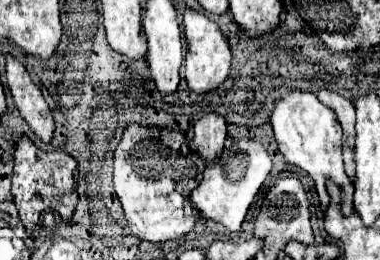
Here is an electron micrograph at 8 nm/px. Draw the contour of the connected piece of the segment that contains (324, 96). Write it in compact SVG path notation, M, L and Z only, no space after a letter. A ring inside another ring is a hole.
M317 91L315 93L323 105L329 105L329 109L335 111L337 121L343 127L343 157L345 157L345 171L351 181L355 181L355 161L353 161L353 133L355 133L355 107L351 101L347 101L337 91Z

